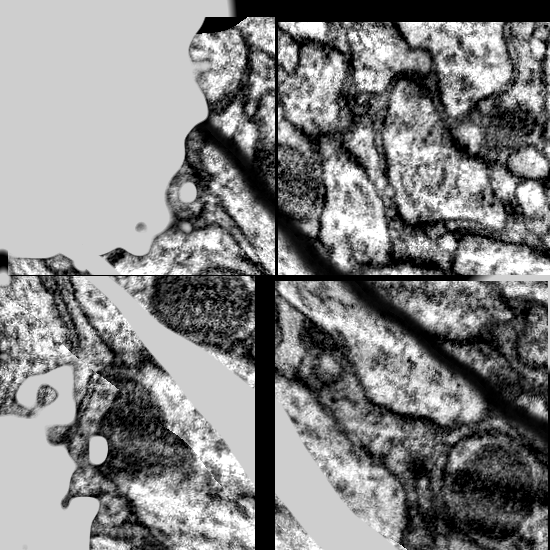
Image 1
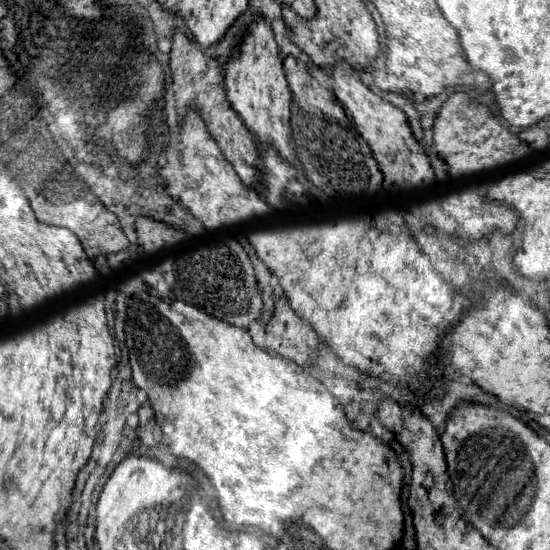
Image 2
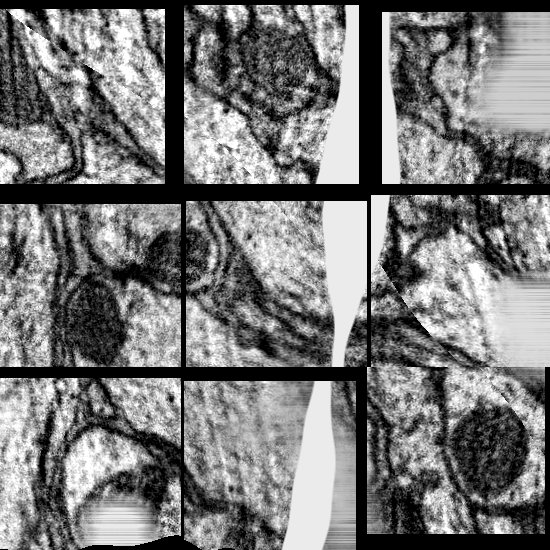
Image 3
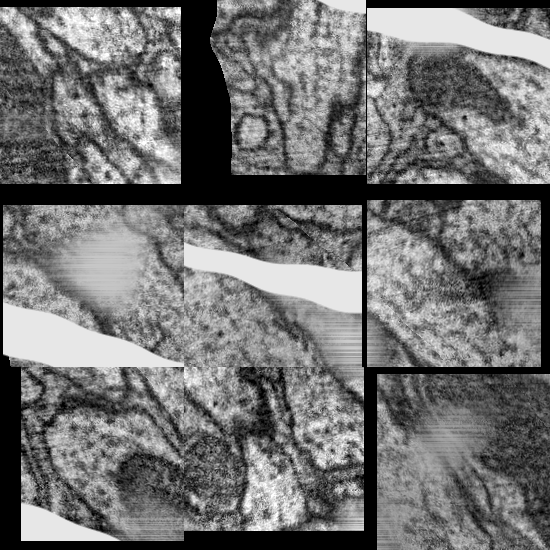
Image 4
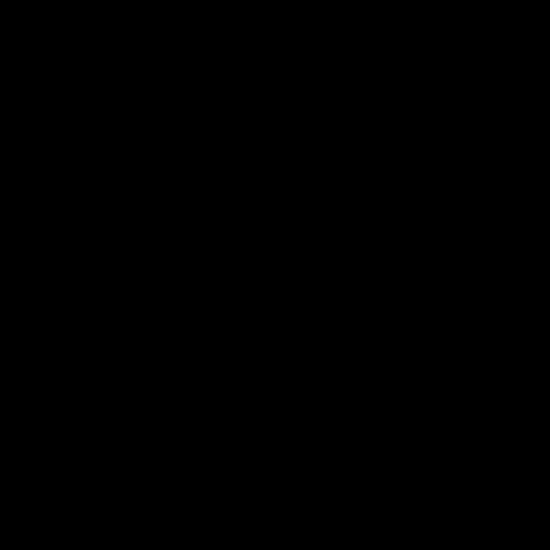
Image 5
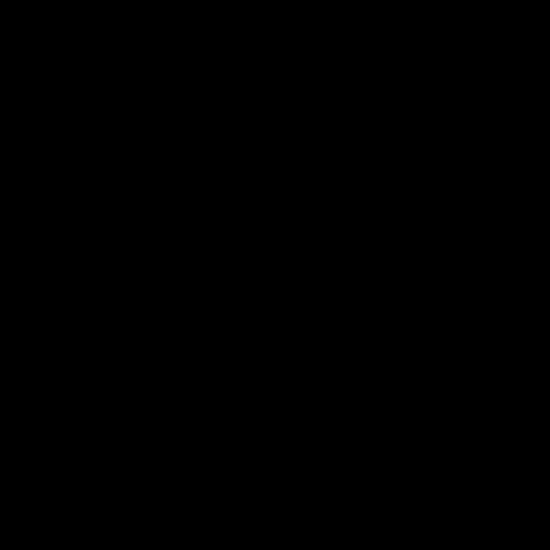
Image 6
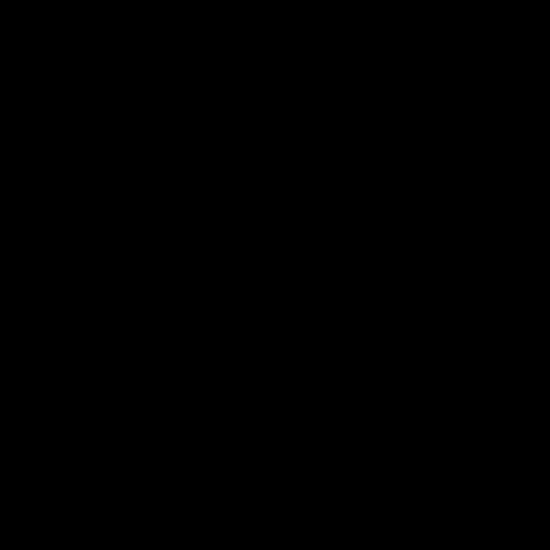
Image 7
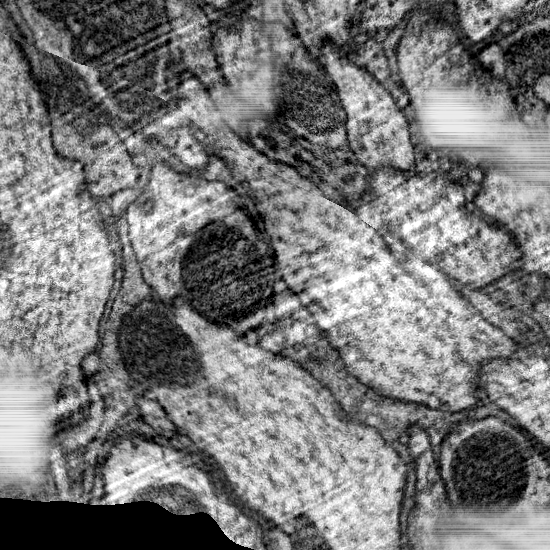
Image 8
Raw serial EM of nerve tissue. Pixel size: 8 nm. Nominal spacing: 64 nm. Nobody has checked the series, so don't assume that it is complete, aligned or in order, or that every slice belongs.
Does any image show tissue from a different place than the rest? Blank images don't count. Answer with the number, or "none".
none

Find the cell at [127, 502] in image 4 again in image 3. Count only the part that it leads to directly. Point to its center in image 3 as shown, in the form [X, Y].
[135, 222]

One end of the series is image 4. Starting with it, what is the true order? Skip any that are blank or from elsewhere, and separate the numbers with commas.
4, 1, 8, 2, 3

